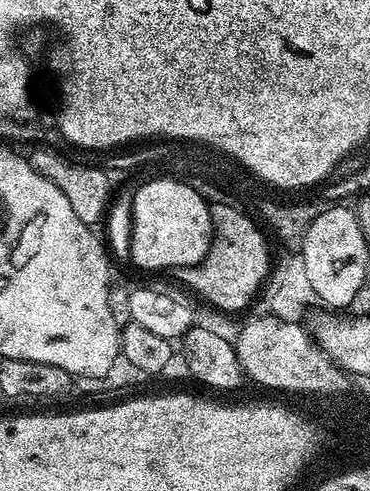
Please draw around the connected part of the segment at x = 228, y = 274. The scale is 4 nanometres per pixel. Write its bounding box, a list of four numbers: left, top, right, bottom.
[177,203,272,311]

